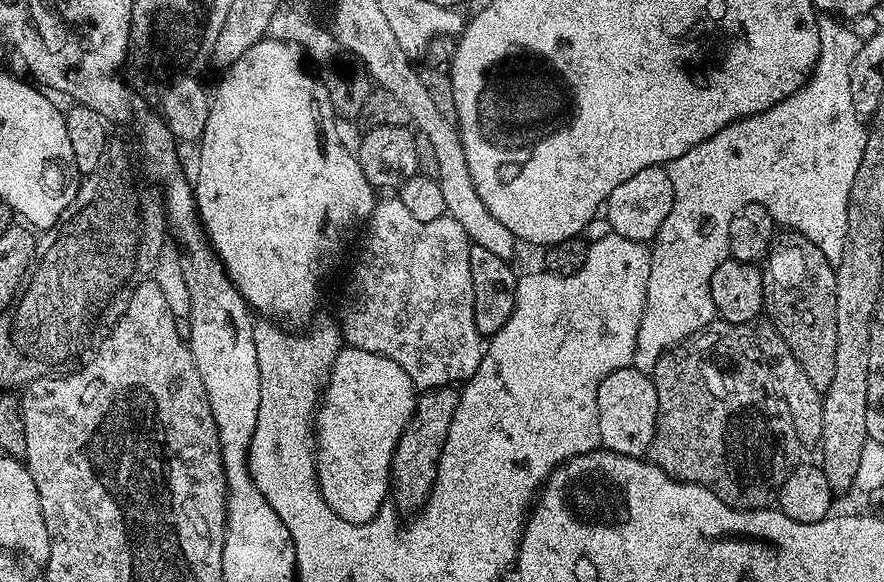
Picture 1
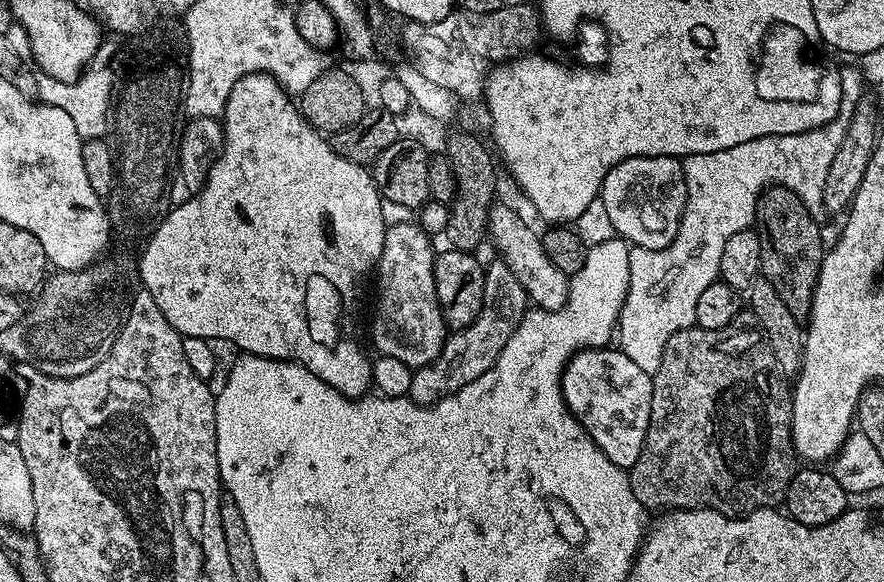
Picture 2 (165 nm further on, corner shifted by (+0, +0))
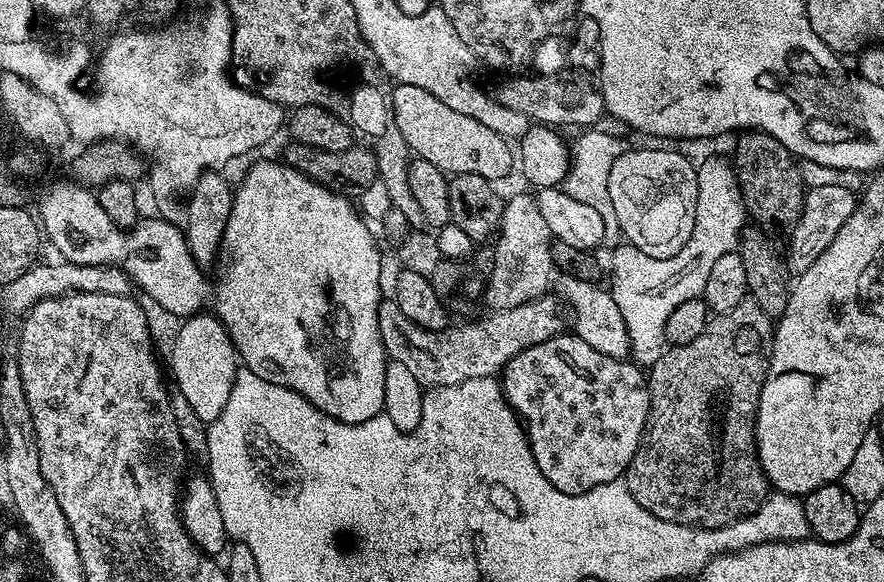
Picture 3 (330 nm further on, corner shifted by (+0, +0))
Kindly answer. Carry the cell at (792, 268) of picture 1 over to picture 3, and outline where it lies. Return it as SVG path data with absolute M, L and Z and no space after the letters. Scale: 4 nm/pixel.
M745 130L735 137L736 181L740 184L740 193L744 199L744 211L747 219L755 227L773 238L787 237L795 228L803 212L806 187L800 177L800 165L778 138L765 132Z

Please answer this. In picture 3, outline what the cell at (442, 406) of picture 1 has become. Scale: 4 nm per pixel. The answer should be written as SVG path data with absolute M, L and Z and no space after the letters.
M528 196L507 197L500 230L494 240L492 254L492 271L486 277L486 287L482 293L483 299L492 303L493 309L514 308L522 306L549 291L554 280L554 265L552 263L553 236L550 232L535 199Z

